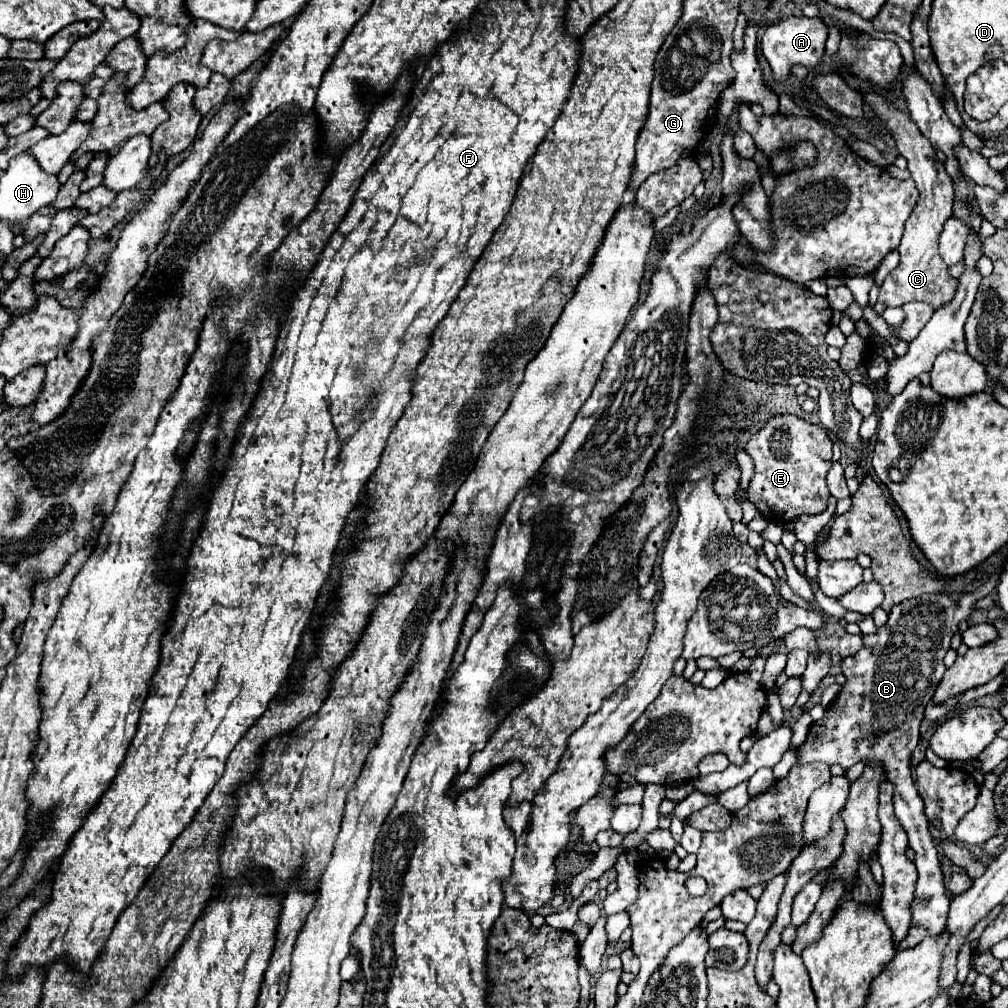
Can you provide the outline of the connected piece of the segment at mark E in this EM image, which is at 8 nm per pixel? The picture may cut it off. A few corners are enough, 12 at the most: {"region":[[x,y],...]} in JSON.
{"region":[[772,417],[746,443],[748,501],[774,523],[828,505],[828,431]]}

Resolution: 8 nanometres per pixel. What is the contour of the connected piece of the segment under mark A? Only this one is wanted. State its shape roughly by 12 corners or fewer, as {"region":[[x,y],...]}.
{"region":[[784,17],[762,35],[774,79],[824,55],[822,17]]}

